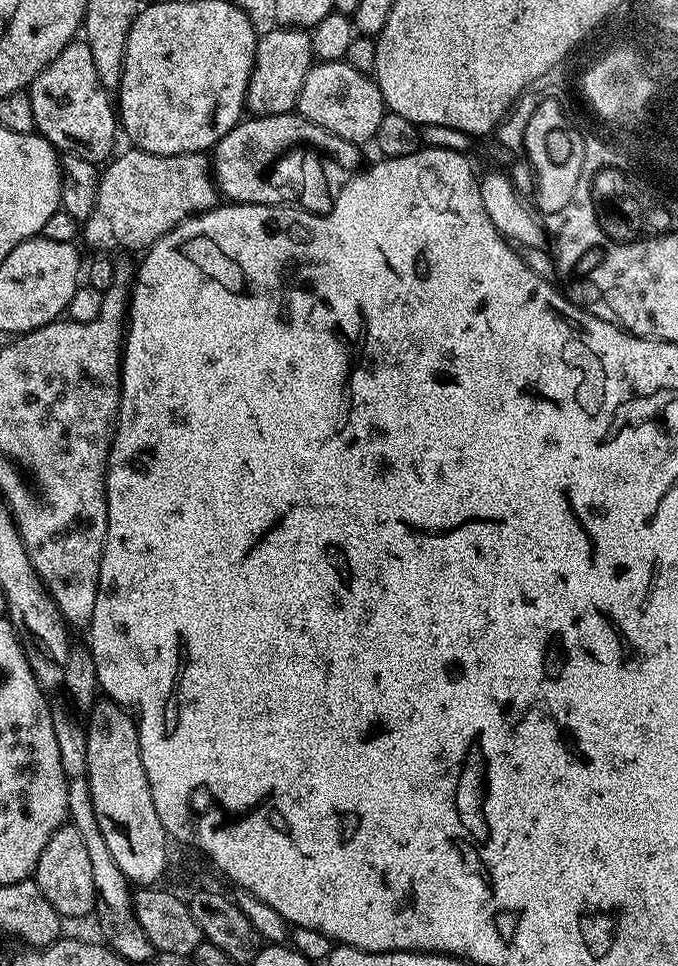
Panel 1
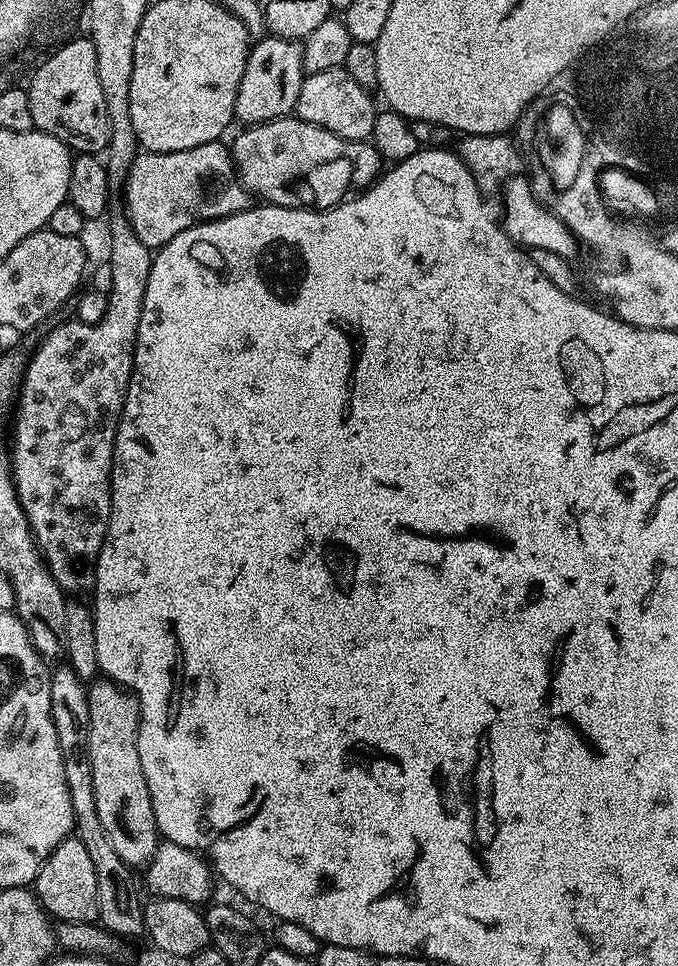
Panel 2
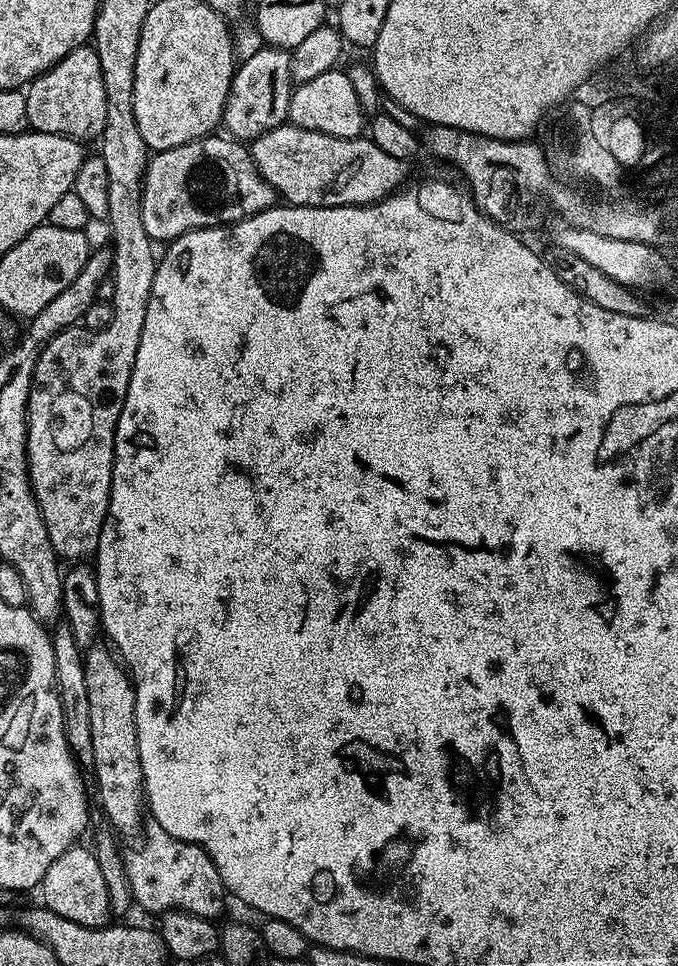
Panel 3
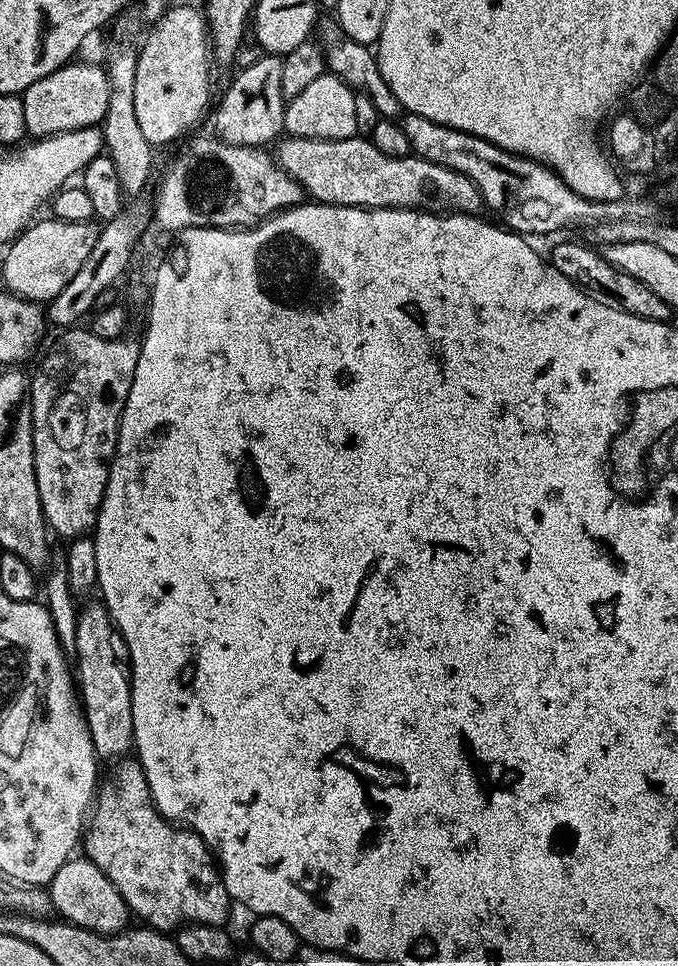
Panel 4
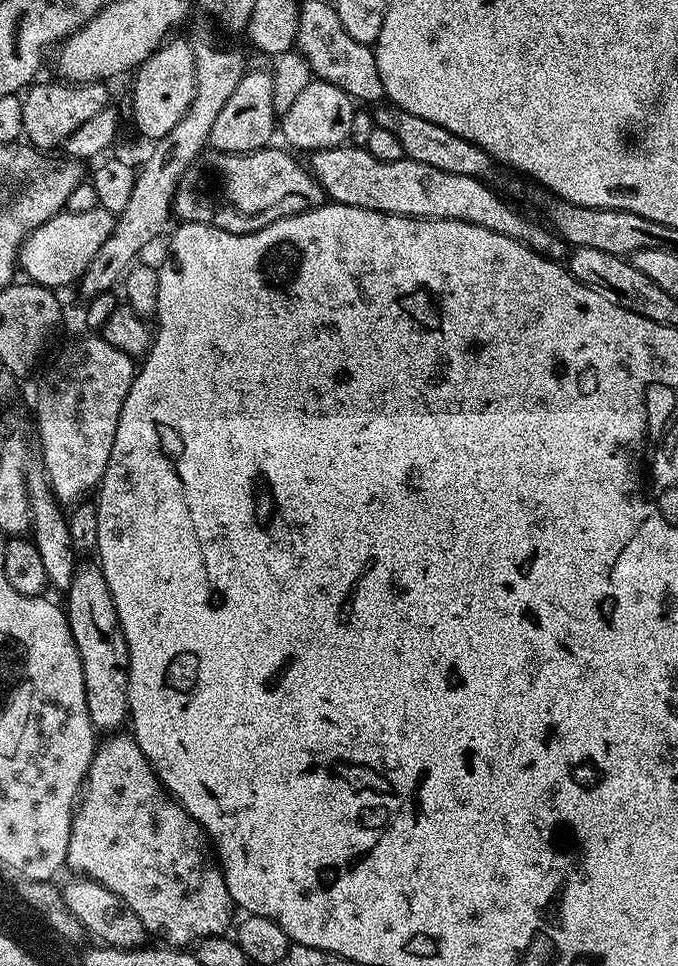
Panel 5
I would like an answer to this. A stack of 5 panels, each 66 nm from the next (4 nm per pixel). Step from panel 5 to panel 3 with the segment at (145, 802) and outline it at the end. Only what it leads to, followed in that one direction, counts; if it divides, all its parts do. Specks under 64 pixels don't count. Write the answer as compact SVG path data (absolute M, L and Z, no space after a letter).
M155 822L143 829L143 840L144 845L137 852L127 853L124 862L133 901L155 914L179 910L216 918L224 908L226 889L206 850L166 834Z

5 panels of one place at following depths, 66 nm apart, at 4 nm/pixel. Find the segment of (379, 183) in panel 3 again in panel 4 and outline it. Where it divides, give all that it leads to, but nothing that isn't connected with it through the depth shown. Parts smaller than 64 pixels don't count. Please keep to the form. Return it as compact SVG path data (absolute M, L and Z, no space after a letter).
M359 135L349 140L288 136L281 139L275 148L276 163L290 174L290 178L294 178L294 182L298 182L298 186L302 186L305 197L318 204L337 204L340 208L433 208L451 210L456 214L476 214L485 207L476 184L466 175L426 162L415 154L406 158L390 158L382 154L371 139Z

